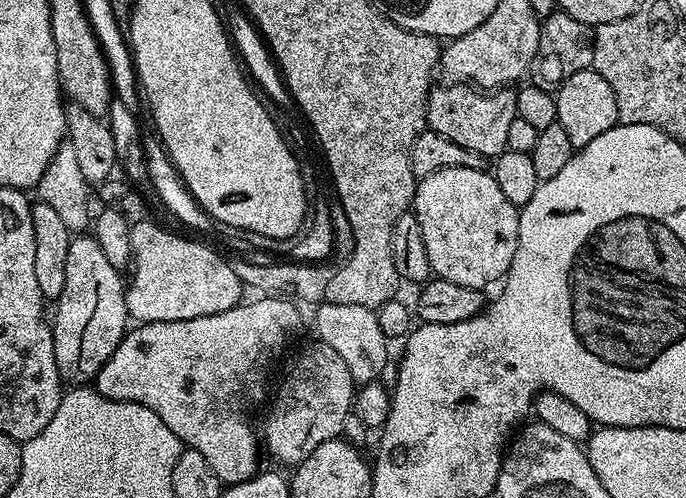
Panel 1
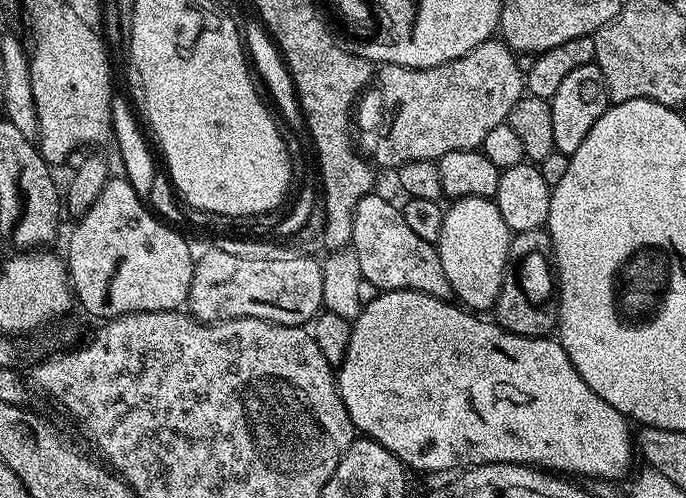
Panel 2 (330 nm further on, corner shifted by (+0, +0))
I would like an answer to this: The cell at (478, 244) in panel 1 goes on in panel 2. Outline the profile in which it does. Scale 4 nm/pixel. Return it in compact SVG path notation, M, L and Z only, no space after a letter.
M471 196L452 200L447 205L440 239L435 246L442 258L442 270L446 270L452 295L463 307L477 314L487 313L487 308L488 311L495 309L496 299L502 290L512 237L513 233L508 231L495 199Z

